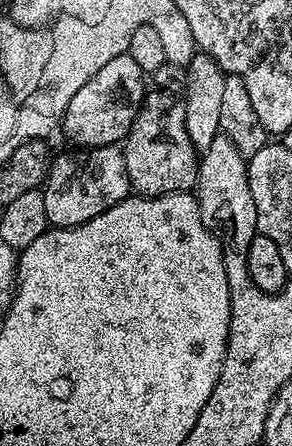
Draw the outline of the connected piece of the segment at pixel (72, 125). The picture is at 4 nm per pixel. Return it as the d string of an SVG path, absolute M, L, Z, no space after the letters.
M129 52L116 55L116 59L108 59L108 63L104 63L104 67L100 67L100 71L96 71L96 75L92 75L92 79L88 79L88 83L84 83L84 87L80 87L76 95L72 95L72 103L68 103L62 116L60 133L74 144L71 146L84 149L99 149L105 145L117 146L125 142L138 109L142 106L142 99L148 92L148 81L146 85L145 80L147 81L147 78L143 74L140 63L136 63L136 59L132 59Z

